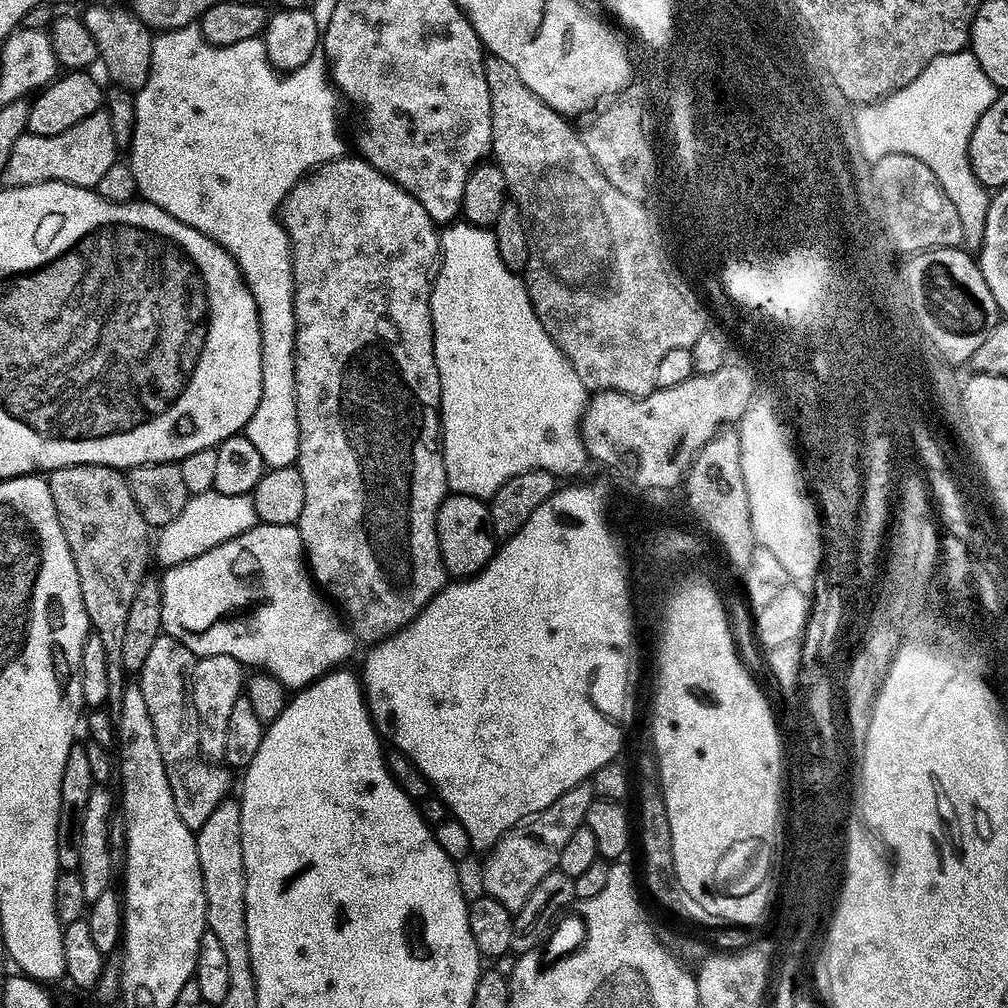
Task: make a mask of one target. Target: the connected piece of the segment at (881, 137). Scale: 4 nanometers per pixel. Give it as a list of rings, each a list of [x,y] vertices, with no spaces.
[[[971,50],[950,54],[930,62],[910,86],[871,106],[859,109],[855,139],[864,137],[870,144],[869,161],[887,156],[909,156],[922,162],[936,176],[942,190],[954,202],[962,218],[965,241],[979,246],[984,243],[986,218],[993,201],[989,189],[974,174],[970,162],[970,142],[982,114],[996,101],[998,89],[986,78]]]

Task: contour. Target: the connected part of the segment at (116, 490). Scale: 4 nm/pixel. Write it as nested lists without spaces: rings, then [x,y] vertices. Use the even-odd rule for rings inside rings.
[[[86,464],[83,468],[63,468],[53,472],[47,477],[47,481],[54,498],[56,520],[62,526],[64,540],[70,546],[76,563],[91,631],[98,638],[102,638],[102,646],[106,646],[108,657],[119,657],[123,653],[126,642],[126,621],[130,619],[130,602],[134,602],[134,594],[138,594],[138,586],[149,573],[147,572],[148,556],[150,560],[149,526],[142,518],[130,494],[130,486],[123,471]],[[104,500],[108,501],[106,518],[112,522],[112,527],[106,526],[104,520]]]

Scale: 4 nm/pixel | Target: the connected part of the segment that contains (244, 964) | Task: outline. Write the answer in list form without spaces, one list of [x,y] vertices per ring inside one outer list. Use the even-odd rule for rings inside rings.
[[[223,802],[214,810],[210,820],[198,833],[197,850],[201,859],[205,882],[205,896],[208,903],[207,927],[211,935],[222,942],[226,958],[232,956],[232,963],[226,969],[227,975],[236,972],[236,984],[248,984],[248,970],[252,960],[244,960],[244,936],[248,933],[246,922],[246,886],[248,876],[240,876],[240,855],[242,850],[242,814],[239,803]]]

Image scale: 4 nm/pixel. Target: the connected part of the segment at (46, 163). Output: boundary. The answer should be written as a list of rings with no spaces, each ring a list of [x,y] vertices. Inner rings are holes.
[[[101,110],[98,114],[90,114],[90,118],[86,118],[86,122],[78,122],[78,126],[66,130],[66,134],[58,134],[55,140],[44,140],[41,136],[26,134],[22,138],[18,138],[18,146],[14,146],[14,150],[10,154],[10,162],[2,173],[2,180],[5,180],[3,183],[9,188],[21,188],[42,182],[66,182],[70,186],[96,190],[102,178],[118,162],[119,156],[116,155],[121,155],[122,149],[116,141],[117,131],[110,114],[106,110]]]

